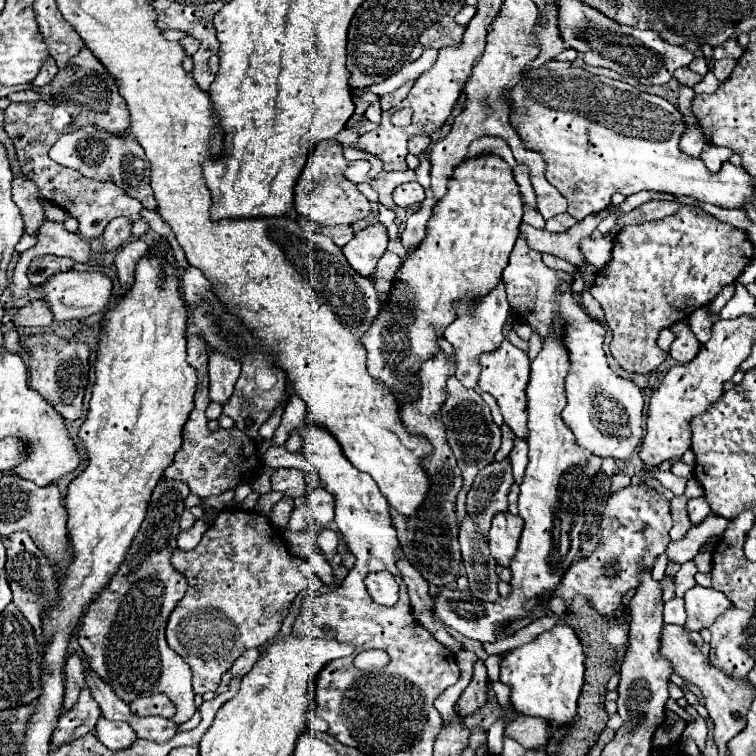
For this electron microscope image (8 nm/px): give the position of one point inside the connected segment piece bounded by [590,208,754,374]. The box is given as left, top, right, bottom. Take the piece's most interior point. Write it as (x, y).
(660, 272)

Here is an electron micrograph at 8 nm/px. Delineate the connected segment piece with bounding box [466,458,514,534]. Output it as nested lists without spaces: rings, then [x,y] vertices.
[[[508,458],[502,462],[492,462],[474,478],[466,500],[466,512],[468,516],[472,516],[472,520],[476,520],[480,532],[488,534],[492,516],[508,510],[506,496],[510,492],[512,482],[514,478]]]

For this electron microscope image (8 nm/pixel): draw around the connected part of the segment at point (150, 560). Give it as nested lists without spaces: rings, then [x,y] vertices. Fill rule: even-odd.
[[[164,476],[158,480],[146,518],[124,564],[112,576],[102,594],[90,604],[78,630],[78,644],[90,660],[90,668],[112,686],[116,696],[128,704],[134,698],[162,692],[178,708],[174,718],[176,724],[184,724],[196,712],[190,668],[168,648],[164,636],[168,616],[188,588],[186,578],[170,564],[170,556],[176,550],[176,536],[180,532],[184,498],[188,494],[190,490],[184,482],[164,480]]]

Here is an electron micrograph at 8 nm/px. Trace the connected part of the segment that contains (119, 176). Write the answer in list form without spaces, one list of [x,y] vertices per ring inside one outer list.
[[[84,126],[78,132],[64,134],[52,148],[50,158],[62,166],[74,168],[96,180],[114,180],[126,194],[138,198],[146,210],[156,210],[154,192],[150,188],[150,164],[142,146],[130,136],[110,136],[96,126]]]

